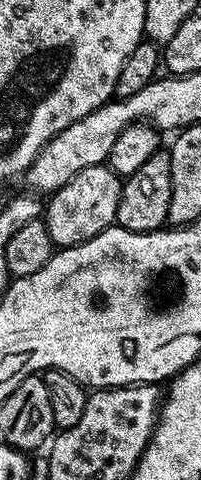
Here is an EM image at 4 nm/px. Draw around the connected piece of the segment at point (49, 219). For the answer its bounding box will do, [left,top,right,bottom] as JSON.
[43,164,122,249]

